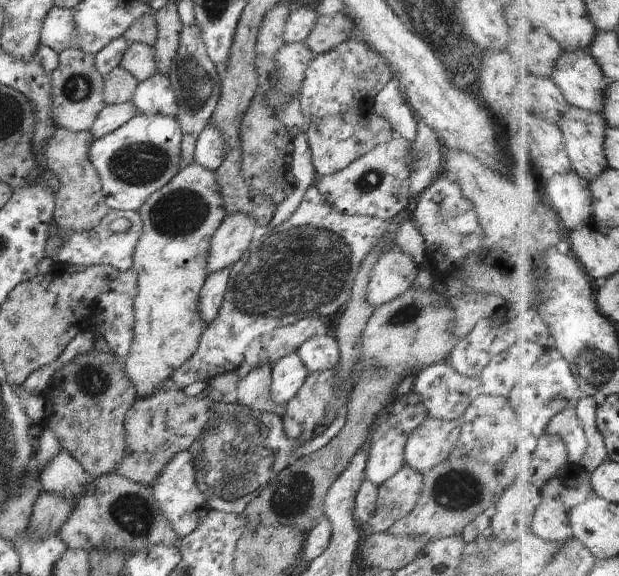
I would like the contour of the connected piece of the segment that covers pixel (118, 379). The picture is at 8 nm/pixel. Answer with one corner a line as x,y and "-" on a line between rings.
94,349
75,357
56,371
51,379
59,387
53,391
53,413
47,428
55,433
59,445
74,457
92,478
115,474
125,457
125,415
135,405
137,393
124,372
124,361

